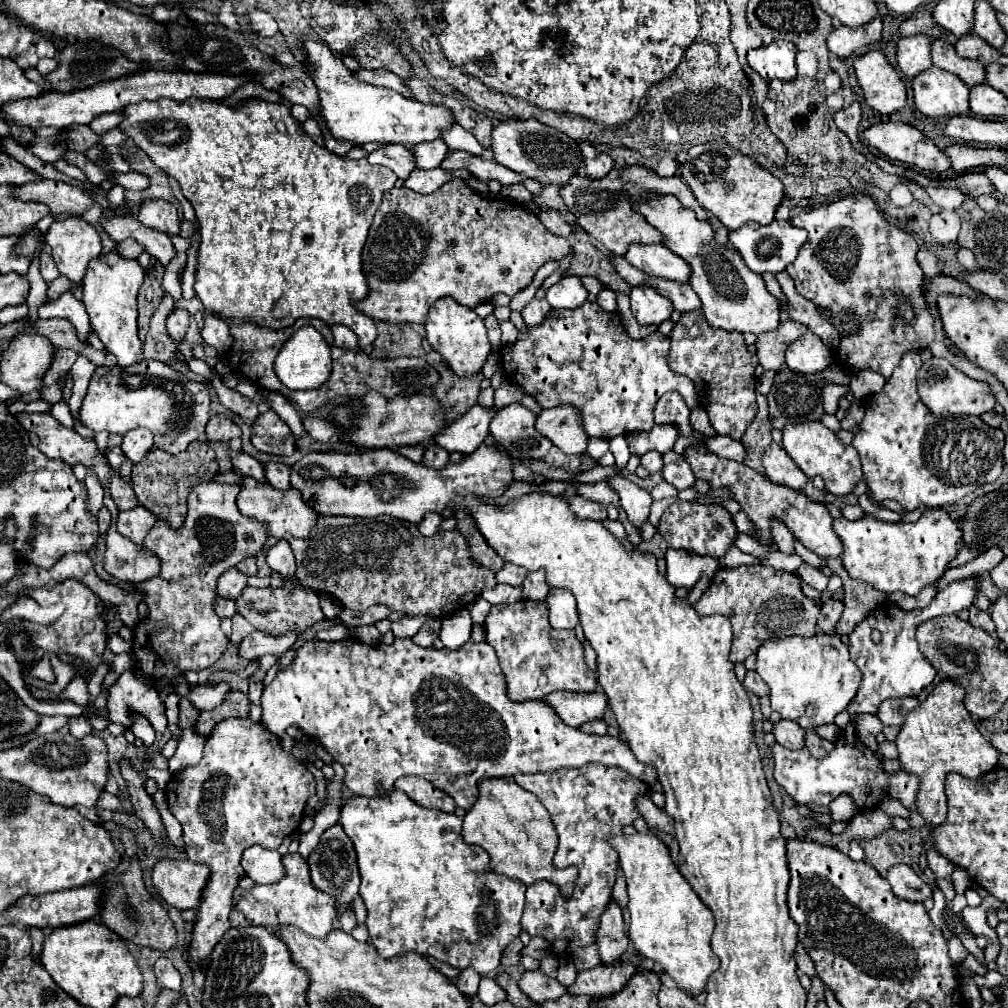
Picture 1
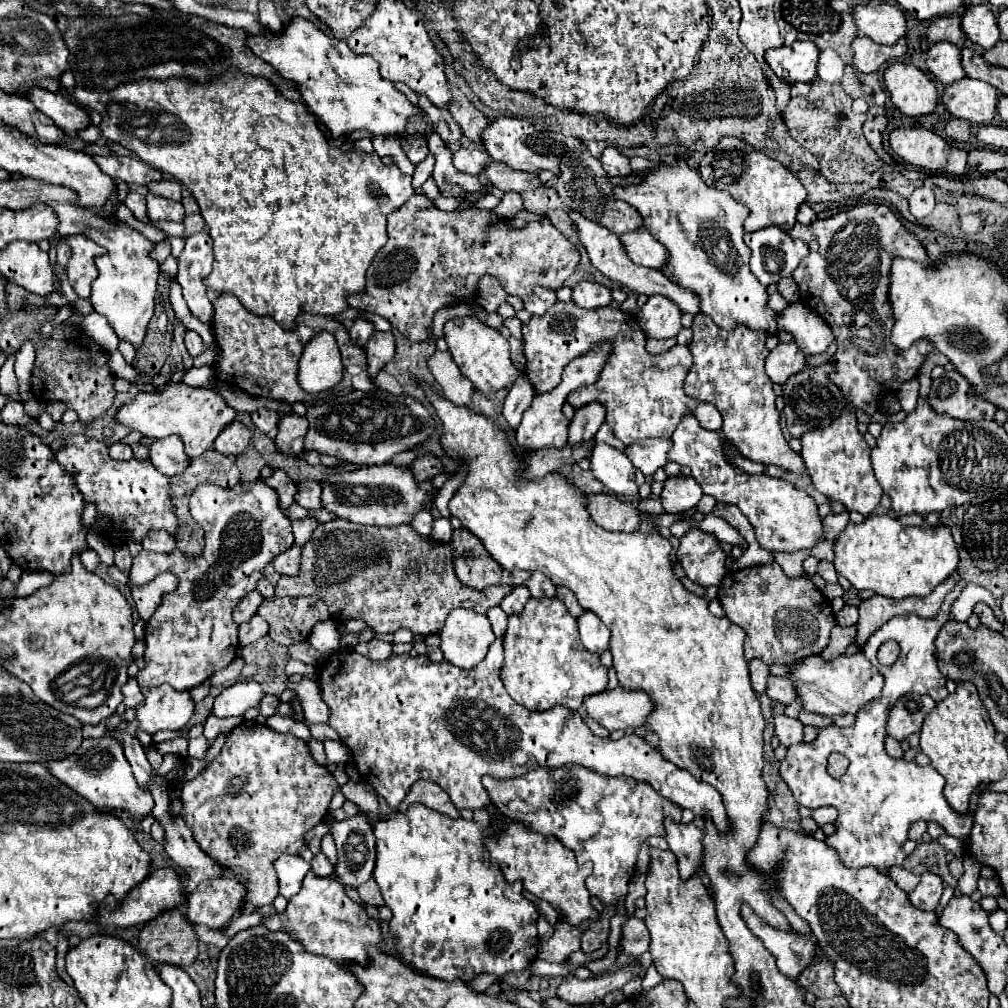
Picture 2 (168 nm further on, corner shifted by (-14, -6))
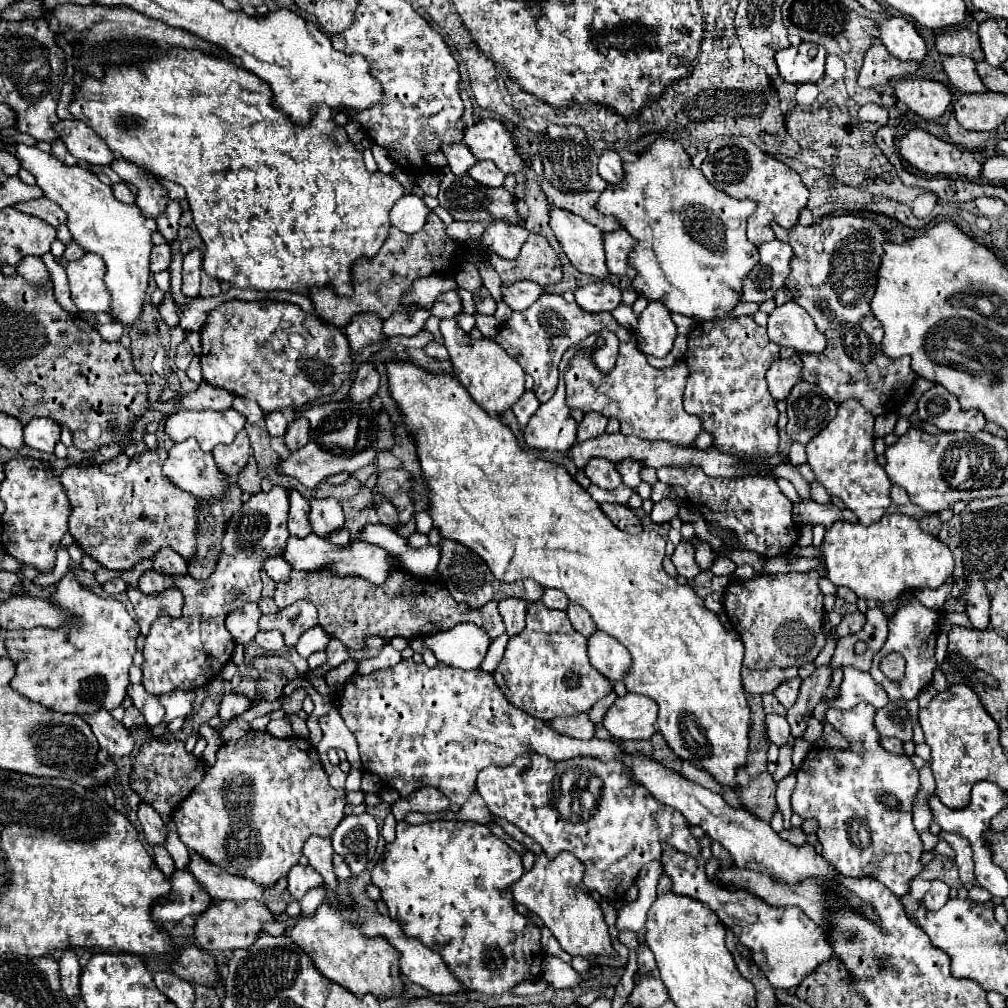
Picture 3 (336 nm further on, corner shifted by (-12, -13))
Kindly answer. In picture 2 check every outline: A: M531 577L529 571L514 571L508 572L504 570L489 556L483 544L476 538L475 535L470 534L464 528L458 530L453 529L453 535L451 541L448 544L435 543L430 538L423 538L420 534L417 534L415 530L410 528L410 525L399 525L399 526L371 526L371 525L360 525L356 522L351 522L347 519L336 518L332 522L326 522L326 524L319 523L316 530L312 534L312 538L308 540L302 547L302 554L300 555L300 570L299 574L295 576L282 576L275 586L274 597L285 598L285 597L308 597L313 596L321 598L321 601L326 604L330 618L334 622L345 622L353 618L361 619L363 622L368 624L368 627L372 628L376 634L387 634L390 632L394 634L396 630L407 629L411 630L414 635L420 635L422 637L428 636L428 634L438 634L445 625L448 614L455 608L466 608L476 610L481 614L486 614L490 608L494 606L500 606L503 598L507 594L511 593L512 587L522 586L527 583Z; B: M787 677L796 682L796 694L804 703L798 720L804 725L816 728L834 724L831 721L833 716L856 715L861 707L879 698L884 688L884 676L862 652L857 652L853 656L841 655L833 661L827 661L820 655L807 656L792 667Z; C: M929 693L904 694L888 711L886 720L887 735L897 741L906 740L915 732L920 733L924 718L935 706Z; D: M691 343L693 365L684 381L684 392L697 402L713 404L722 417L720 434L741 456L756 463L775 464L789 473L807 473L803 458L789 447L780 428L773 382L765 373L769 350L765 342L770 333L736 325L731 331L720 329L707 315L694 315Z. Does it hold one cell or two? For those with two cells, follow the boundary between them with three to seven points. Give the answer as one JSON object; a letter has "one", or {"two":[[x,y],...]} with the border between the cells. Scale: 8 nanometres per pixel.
{"A":{"two":[[450,543],[454,574],[464,586],[475,589],[504,583],[512,586]]},"B":{"two":[[804,709],[827,715],[830,718]]},"C":"one","D":"one"}

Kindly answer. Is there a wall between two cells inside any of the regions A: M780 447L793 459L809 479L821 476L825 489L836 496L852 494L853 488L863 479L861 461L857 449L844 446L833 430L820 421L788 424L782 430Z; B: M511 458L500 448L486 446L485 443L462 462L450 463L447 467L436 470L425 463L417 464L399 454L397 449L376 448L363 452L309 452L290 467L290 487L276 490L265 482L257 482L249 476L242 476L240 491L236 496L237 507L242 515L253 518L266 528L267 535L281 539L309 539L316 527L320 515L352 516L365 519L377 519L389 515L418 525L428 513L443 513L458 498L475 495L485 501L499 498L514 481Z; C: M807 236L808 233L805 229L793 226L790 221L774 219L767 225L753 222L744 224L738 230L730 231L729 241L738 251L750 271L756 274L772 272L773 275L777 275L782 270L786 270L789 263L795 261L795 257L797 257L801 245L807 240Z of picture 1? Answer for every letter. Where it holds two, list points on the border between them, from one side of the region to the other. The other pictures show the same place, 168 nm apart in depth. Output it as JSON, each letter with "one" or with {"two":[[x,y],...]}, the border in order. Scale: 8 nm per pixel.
{"A":"one","B":{"two":[[290,487],[295,487],[306,499],[312,497],[314,499],[311,504],[320,514]]},"C":"one"}

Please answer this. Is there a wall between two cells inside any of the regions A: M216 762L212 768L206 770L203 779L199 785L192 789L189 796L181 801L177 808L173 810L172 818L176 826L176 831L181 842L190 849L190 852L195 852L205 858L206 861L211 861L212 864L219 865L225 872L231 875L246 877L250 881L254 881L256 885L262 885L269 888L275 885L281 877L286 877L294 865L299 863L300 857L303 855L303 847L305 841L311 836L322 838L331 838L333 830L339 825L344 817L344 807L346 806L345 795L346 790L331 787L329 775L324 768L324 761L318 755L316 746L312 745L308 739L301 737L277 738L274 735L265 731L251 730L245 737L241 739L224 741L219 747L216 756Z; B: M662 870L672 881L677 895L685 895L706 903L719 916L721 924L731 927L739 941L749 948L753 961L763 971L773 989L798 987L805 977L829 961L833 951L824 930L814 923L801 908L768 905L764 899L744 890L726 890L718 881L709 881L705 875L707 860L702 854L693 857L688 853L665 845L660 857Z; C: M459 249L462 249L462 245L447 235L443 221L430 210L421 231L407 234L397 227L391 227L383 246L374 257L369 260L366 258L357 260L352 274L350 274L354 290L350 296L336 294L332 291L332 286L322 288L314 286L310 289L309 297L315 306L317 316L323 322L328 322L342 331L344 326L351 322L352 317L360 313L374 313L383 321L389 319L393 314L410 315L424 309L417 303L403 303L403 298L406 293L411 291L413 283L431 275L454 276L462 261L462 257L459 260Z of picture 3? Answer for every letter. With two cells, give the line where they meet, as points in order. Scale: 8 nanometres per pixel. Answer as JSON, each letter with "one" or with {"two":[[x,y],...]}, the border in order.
{"A":"one","B":"one","C":"one"}

